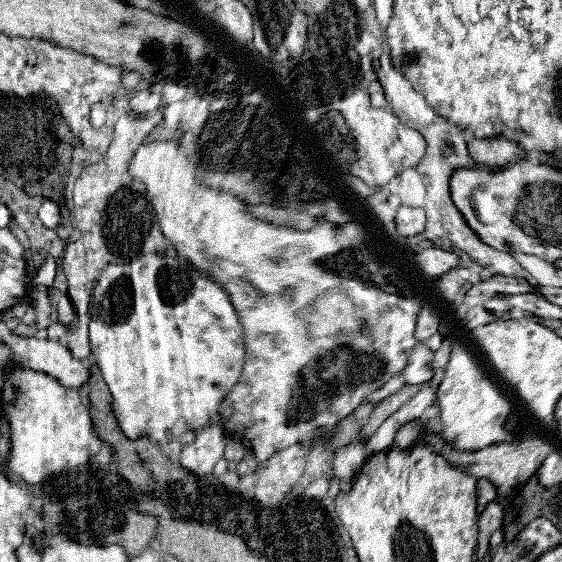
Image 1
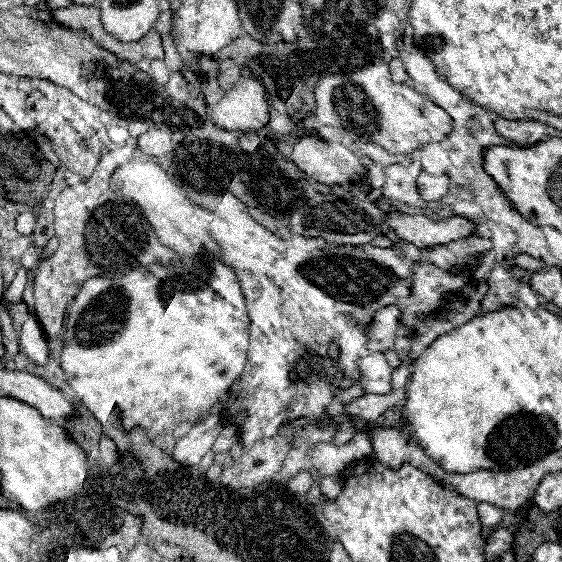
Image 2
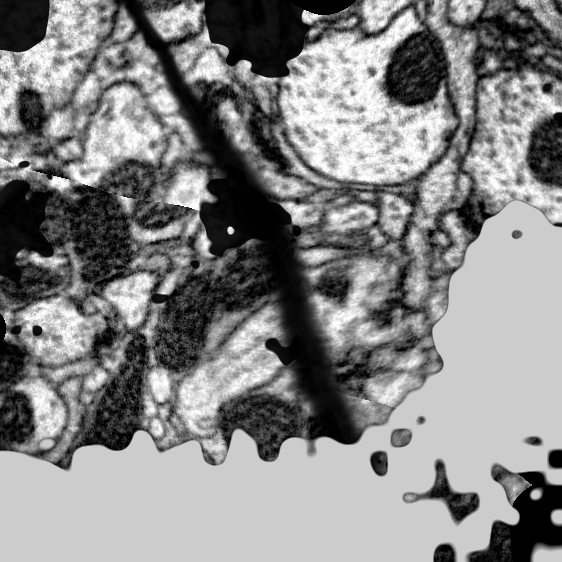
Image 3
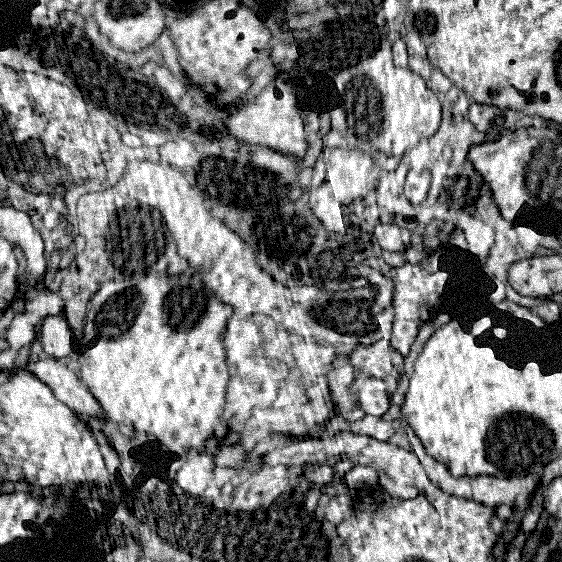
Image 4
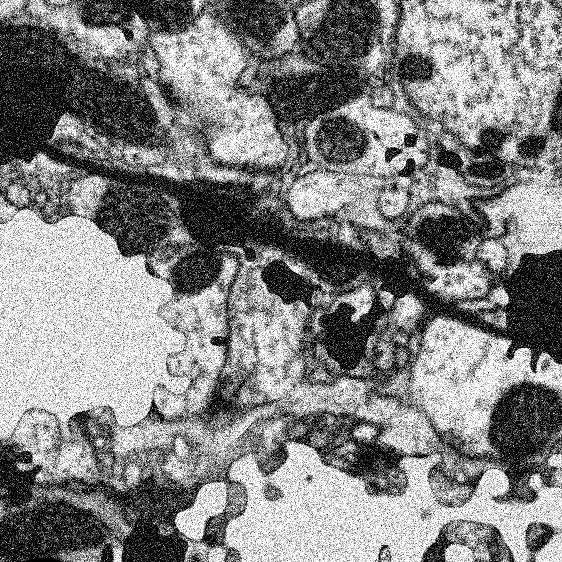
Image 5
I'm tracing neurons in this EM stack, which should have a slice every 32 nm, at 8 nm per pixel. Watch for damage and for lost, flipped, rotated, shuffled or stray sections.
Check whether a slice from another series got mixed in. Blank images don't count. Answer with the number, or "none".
none

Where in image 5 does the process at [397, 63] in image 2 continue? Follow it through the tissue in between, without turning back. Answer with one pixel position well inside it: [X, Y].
[383, 98]

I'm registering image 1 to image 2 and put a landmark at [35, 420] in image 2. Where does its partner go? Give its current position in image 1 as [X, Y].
[57, 389]

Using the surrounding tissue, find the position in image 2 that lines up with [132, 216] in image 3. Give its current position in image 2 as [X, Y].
[347, 81]

